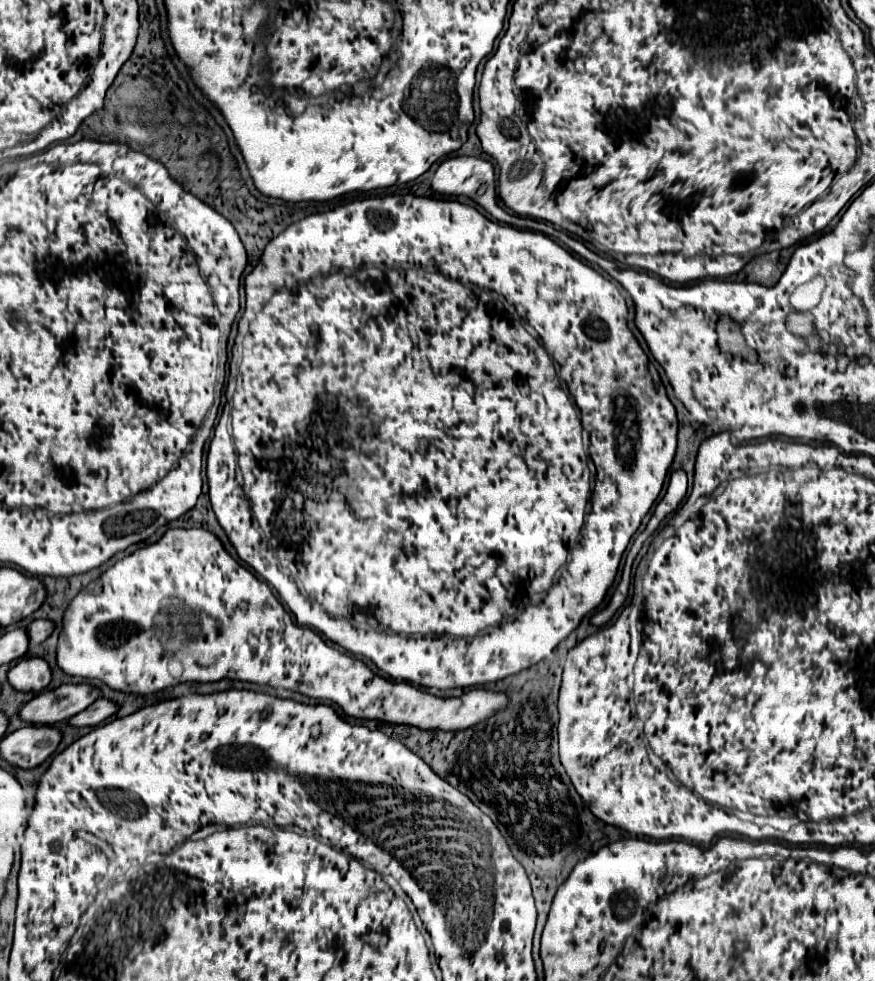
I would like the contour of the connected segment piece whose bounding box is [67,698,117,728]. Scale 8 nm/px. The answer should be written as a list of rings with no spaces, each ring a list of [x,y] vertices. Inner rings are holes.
[[[97,698],[89,708],[85,708],[83,712],[79,712],[75,716],[71,716],[67,722],[69,722],[69,726],[75,726],[75,728],[97,726],[115,712],[117,712],[117,704],[113,704],[113,702],[105,700],[105,698]]]

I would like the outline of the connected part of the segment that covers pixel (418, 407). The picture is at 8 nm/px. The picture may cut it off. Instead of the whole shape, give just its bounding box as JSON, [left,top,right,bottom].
[207,194,677,690]

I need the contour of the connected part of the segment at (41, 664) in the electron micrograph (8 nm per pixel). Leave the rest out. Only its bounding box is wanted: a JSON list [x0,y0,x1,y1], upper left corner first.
[7,658,51,692]

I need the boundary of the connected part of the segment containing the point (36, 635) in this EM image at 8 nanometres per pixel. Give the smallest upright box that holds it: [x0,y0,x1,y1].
[25,620,53,644]

